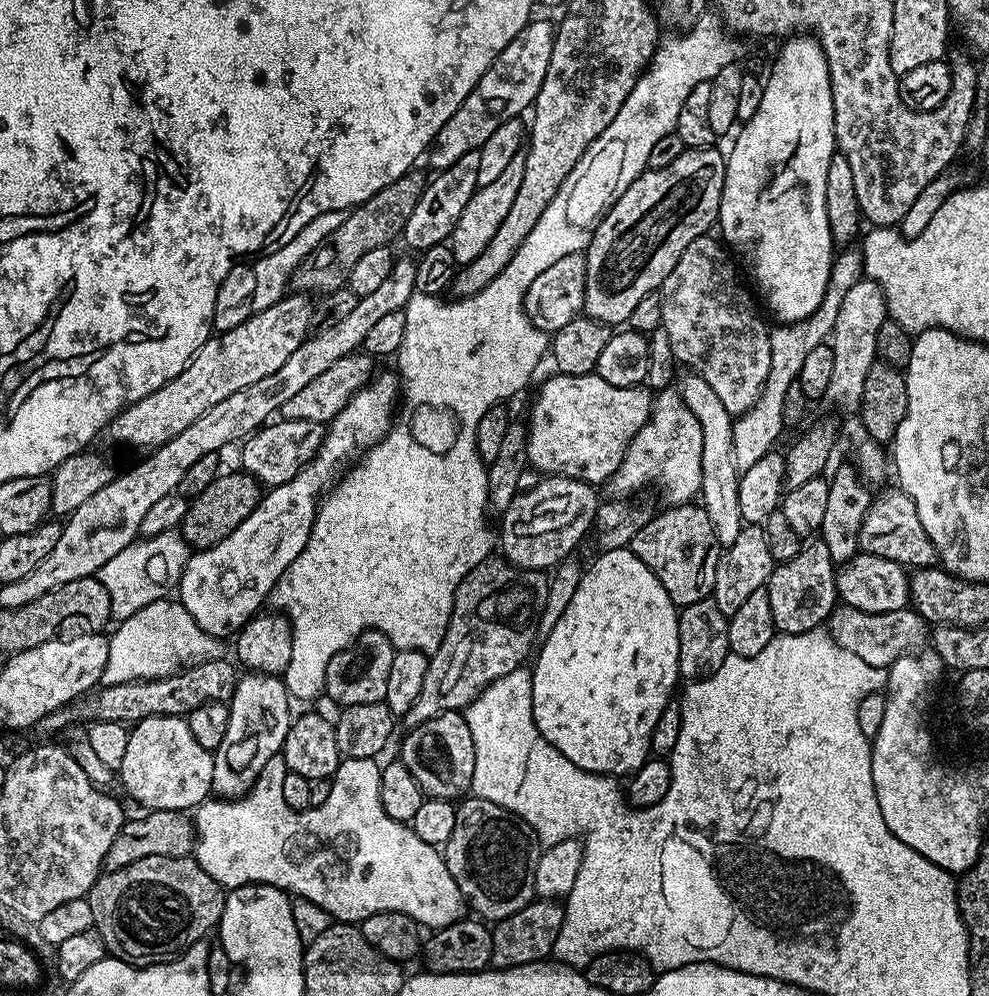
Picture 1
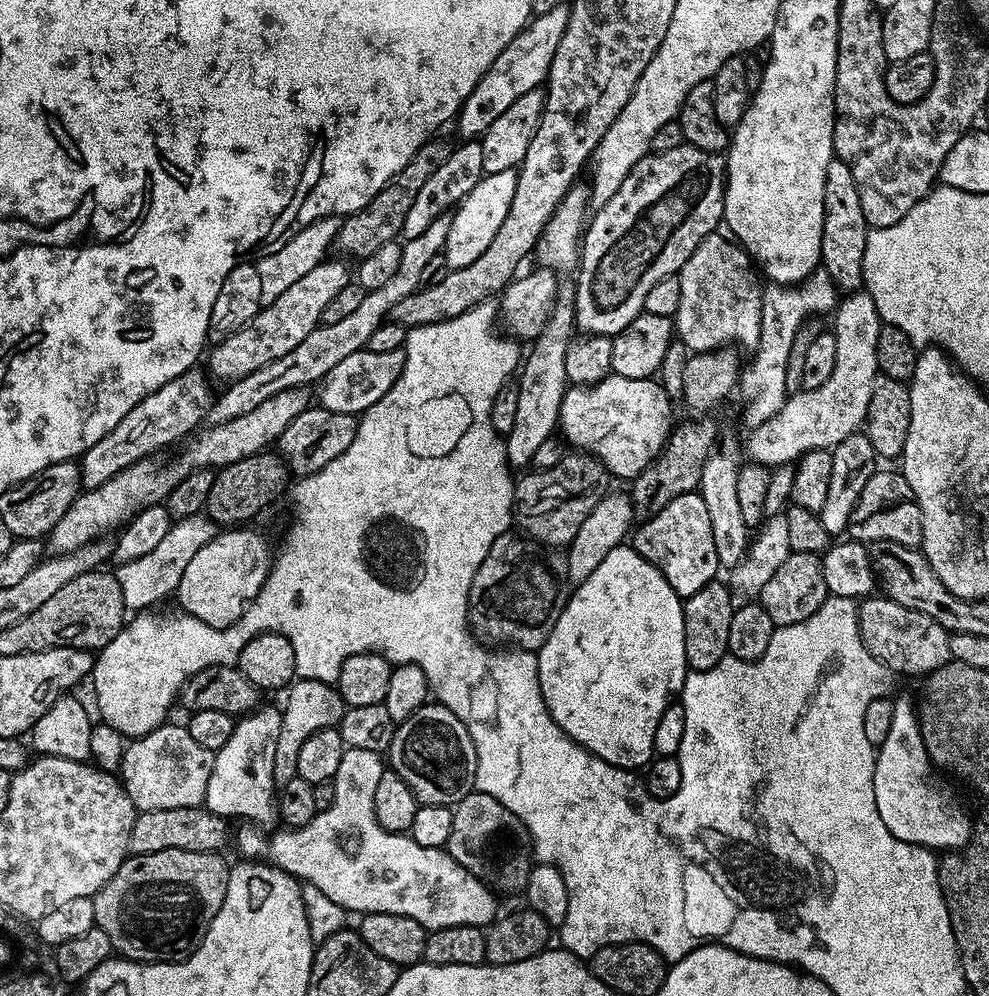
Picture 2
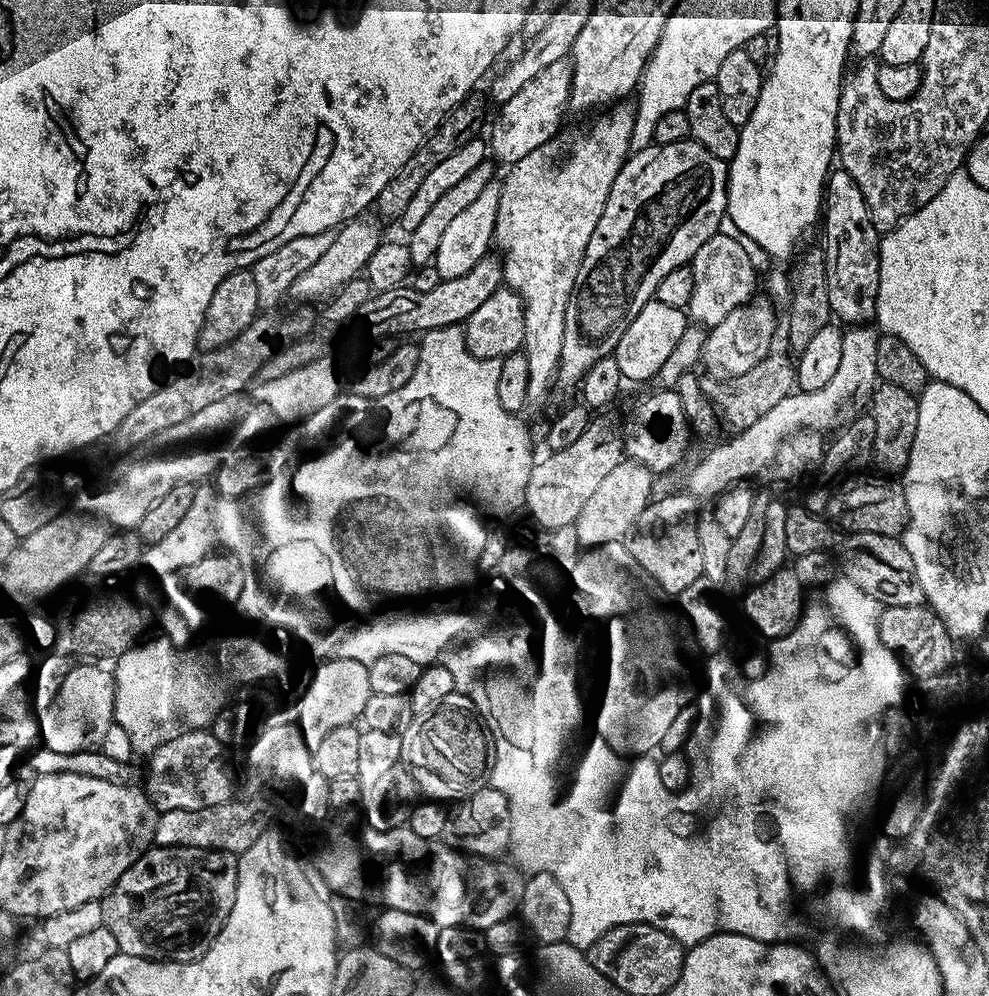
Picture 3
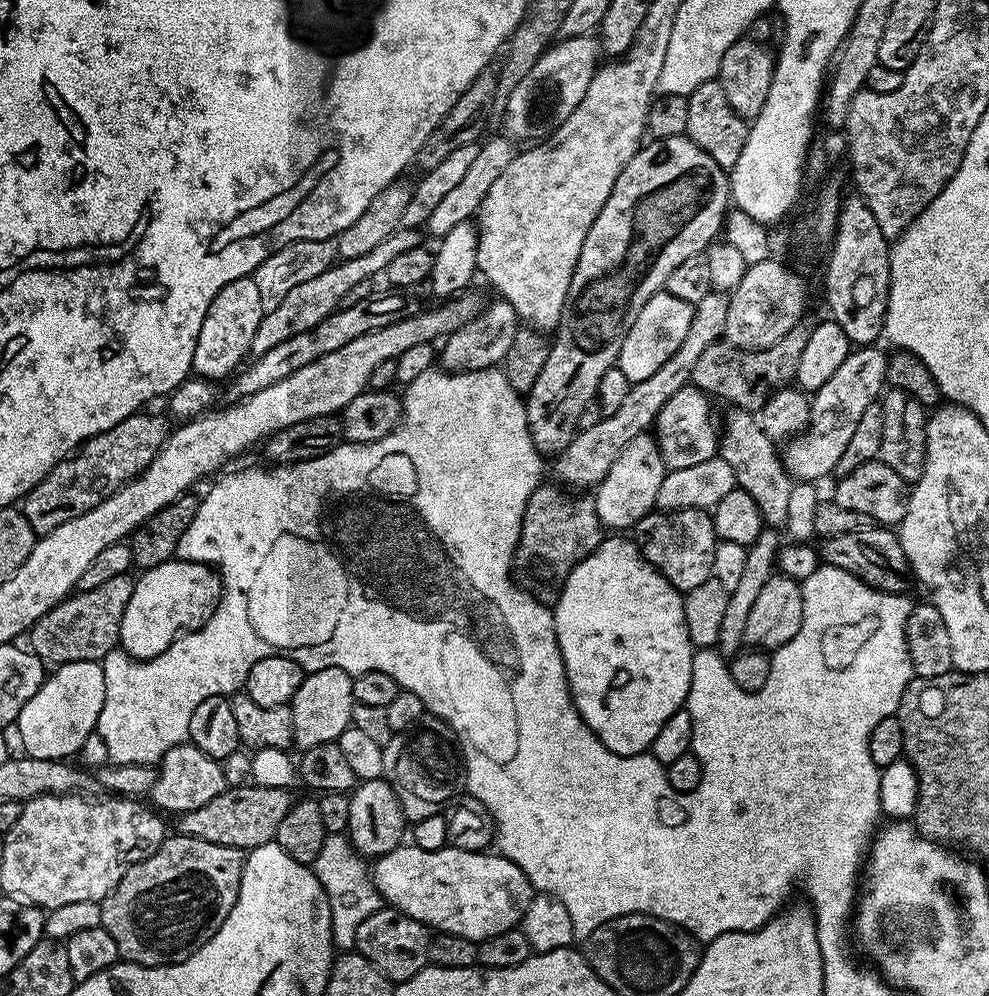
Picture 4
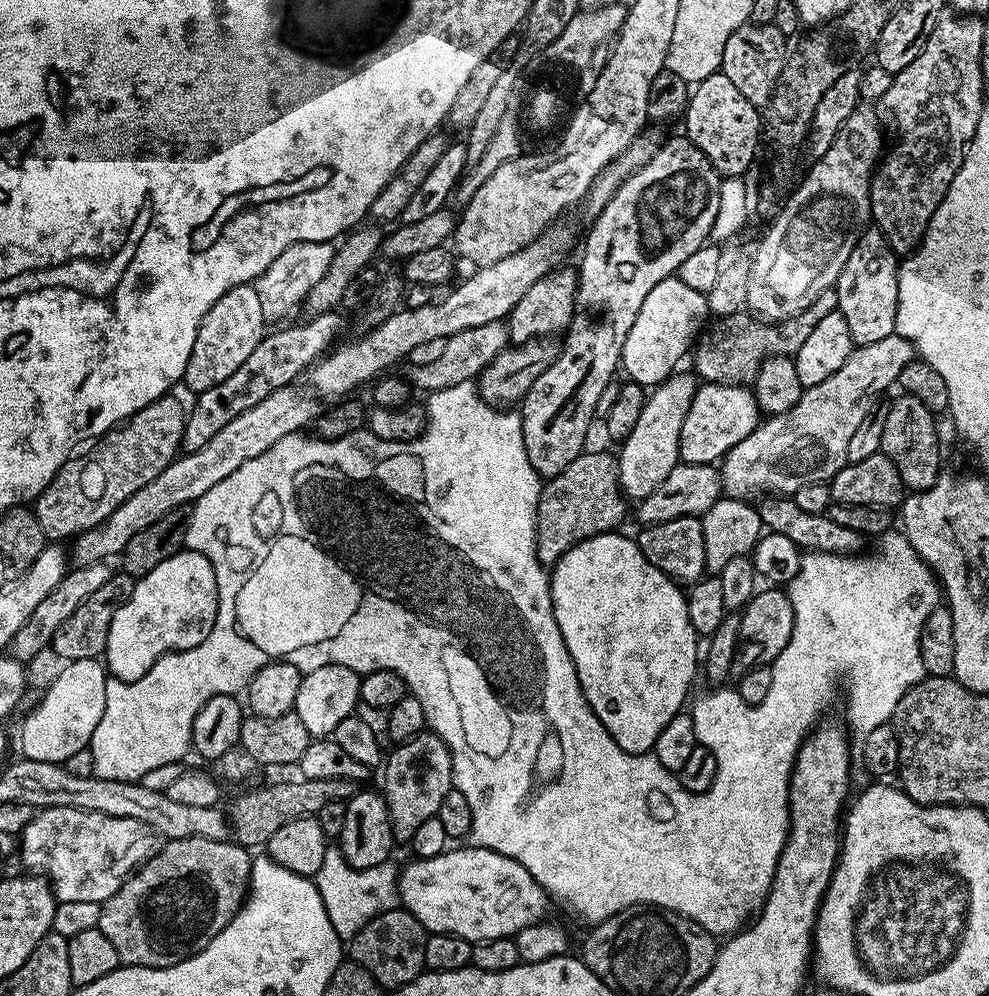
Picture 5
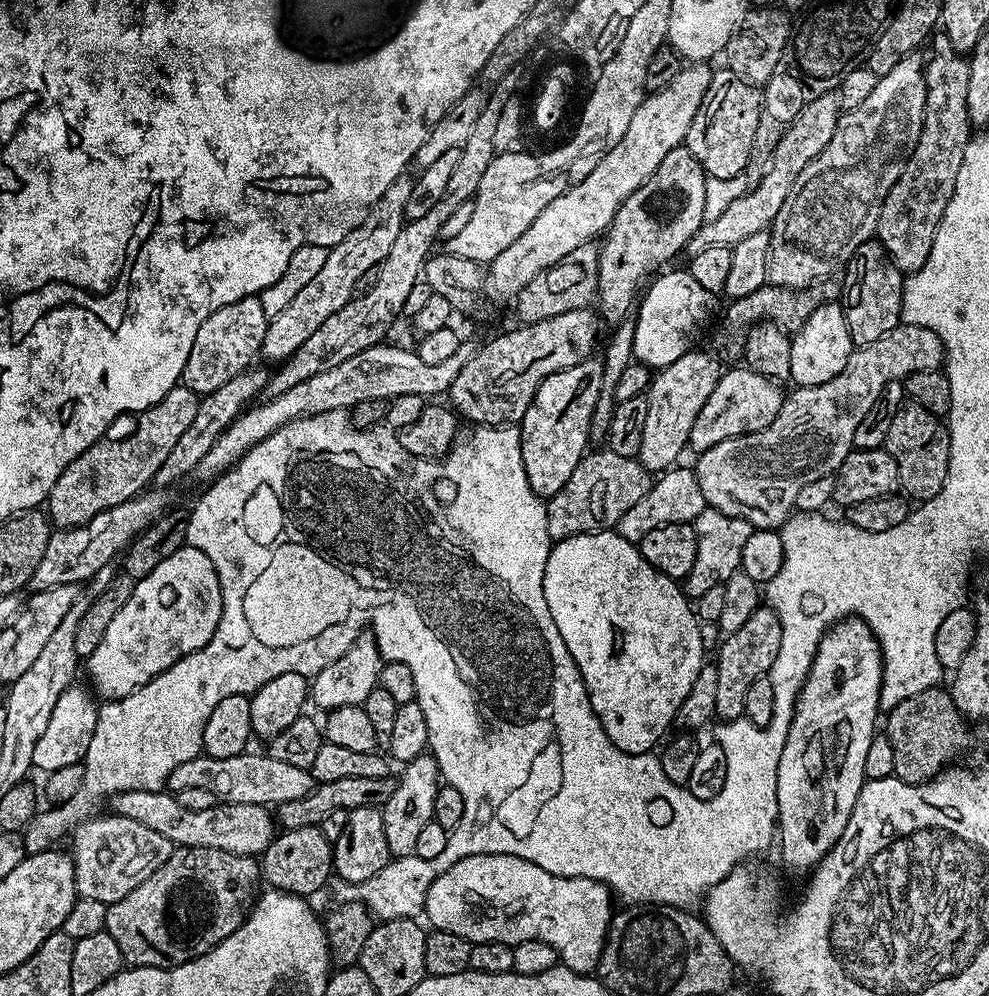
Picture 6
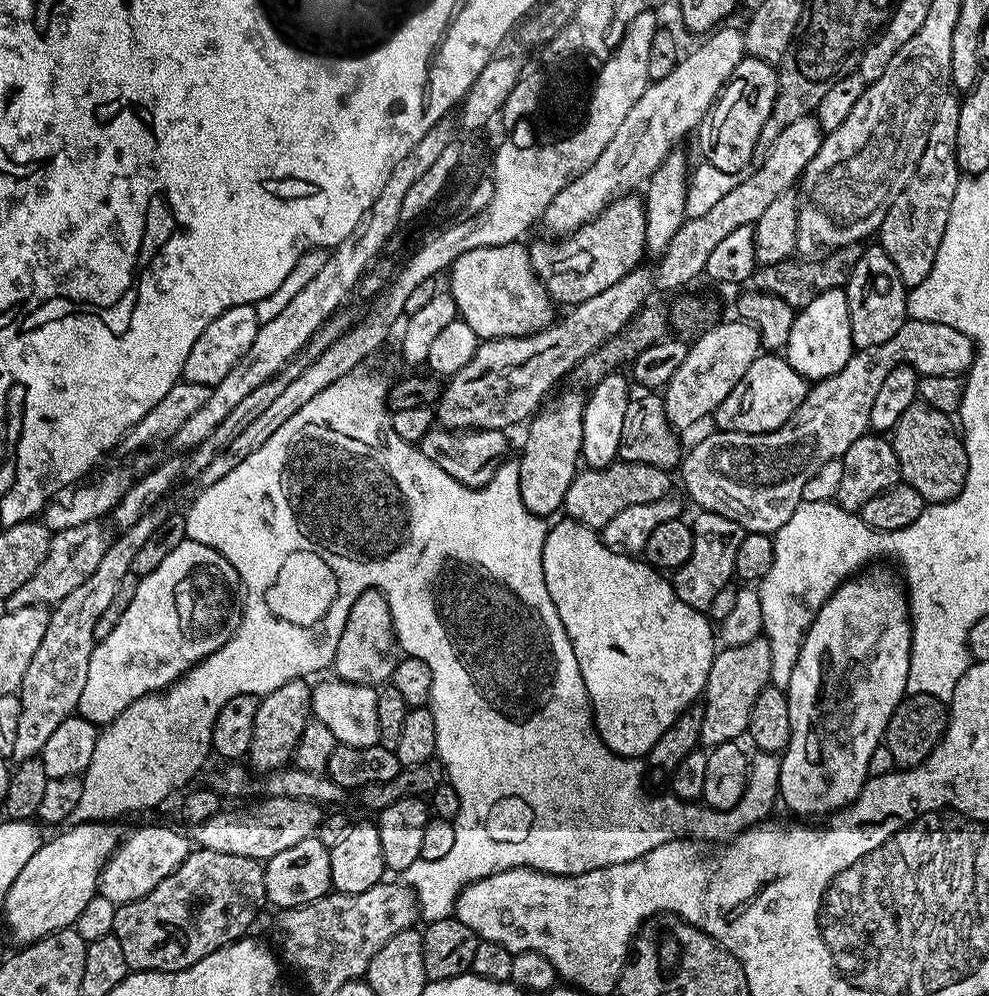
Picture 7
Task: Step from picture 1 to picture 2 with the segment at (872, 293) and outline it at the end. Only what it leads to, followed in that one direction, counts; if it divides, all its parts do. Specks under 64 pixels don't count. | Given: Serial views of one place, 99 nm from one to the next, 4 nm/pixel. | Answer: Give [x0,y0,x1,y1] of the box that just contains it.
[749,290,883,468]

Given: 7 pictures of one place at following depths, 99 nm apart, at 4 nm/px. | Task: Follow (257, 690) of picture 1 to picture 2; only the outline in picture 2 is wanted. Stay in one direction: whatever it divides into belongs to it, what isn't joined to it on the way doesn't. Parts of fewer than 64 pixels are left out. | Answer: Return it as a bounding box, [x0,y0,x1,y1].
[203,706,284,834]

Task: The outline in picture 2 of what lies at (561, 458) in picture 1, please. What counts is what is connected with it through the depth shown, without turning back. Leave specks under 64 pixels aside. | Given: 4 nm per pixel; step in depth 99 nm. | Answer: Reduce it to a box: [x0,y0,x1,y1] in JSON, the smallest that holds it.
[559,374,674,482]

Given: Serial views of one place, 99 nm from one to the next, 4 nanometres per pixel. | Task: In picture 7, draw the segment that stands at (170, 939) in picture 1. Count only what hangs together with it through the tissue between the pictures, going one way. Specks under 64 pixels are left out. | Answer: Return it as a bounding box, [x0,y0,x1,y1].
[112,848,267,972]

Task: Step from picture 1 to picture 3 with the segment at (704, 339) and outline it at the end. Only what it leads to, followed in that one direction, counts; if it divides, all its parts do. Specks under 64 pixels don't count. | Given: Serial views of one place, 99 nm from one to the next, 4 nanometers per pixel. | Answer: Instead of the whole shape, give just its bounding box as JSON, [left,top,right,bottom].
[686,232,758,329]

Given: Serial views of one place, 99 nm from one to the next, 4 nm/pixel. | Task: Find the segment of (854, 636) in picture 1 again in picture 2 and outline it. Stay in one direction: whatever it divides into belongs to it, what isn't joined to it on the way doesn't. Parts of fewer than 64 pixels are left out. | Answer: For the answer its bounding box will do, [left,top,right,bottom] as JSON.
[859,594,952,677]

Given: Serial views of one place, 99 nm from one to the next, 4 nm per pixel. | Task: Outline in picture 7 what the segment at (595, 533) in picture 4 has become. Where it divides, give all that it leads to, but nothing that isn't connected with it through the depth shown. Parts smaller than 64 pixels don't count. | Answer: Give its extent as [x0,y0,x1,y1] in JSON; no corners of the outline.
[563,459,672,530]

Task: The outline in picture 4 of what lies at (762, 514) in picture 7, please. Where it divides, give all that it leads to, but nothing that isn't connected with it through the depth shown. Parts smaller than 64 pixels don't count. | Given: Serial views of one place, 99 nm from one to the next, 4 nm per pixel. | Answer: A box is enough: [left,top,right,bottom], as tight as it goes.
[782,346,888,482]

